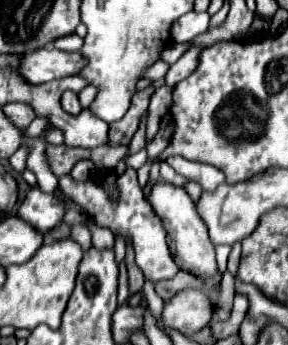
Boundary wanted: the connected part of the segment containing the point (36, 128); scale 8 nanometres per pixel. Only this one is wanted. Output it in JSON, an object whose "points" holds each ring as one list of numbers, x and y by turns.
{"points":[[36,117,29,127,24,131,25,136,27,137,37,137,41,136,40,134,45,129,46,125,48,124,48,119,43,117]]}

